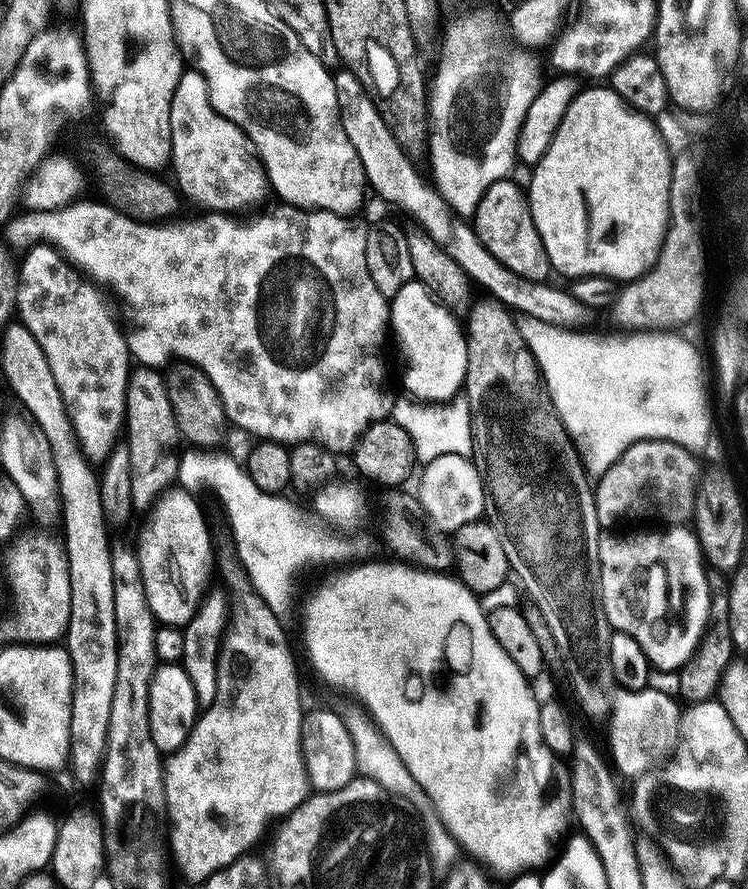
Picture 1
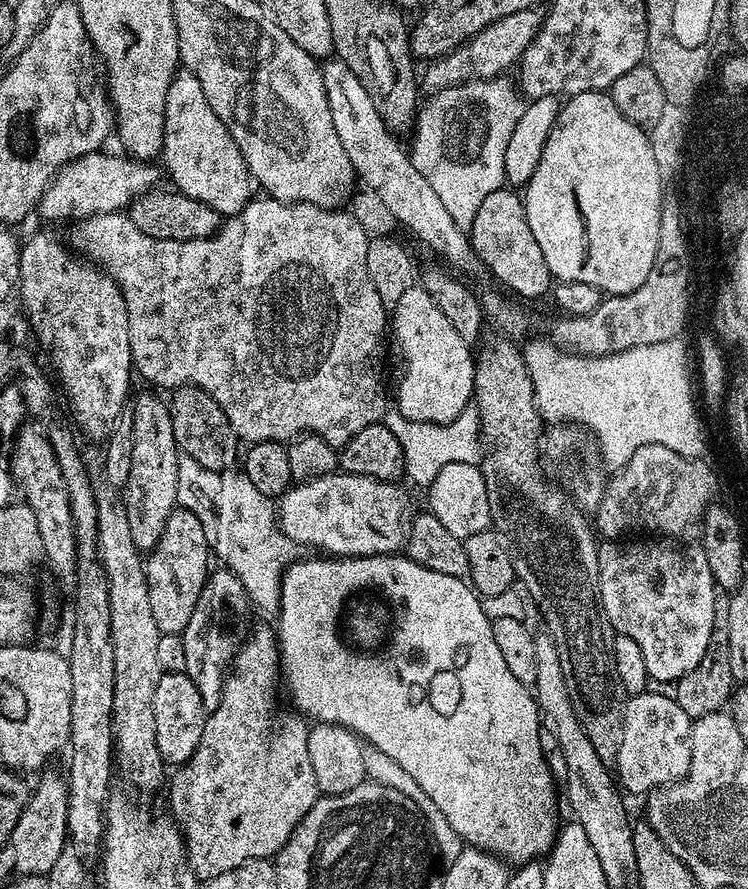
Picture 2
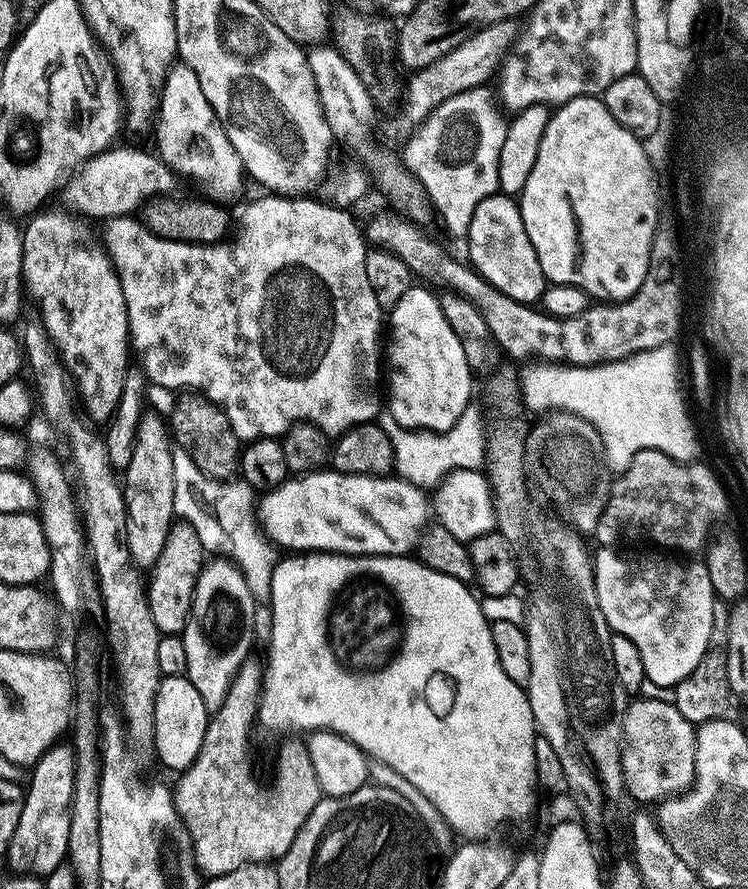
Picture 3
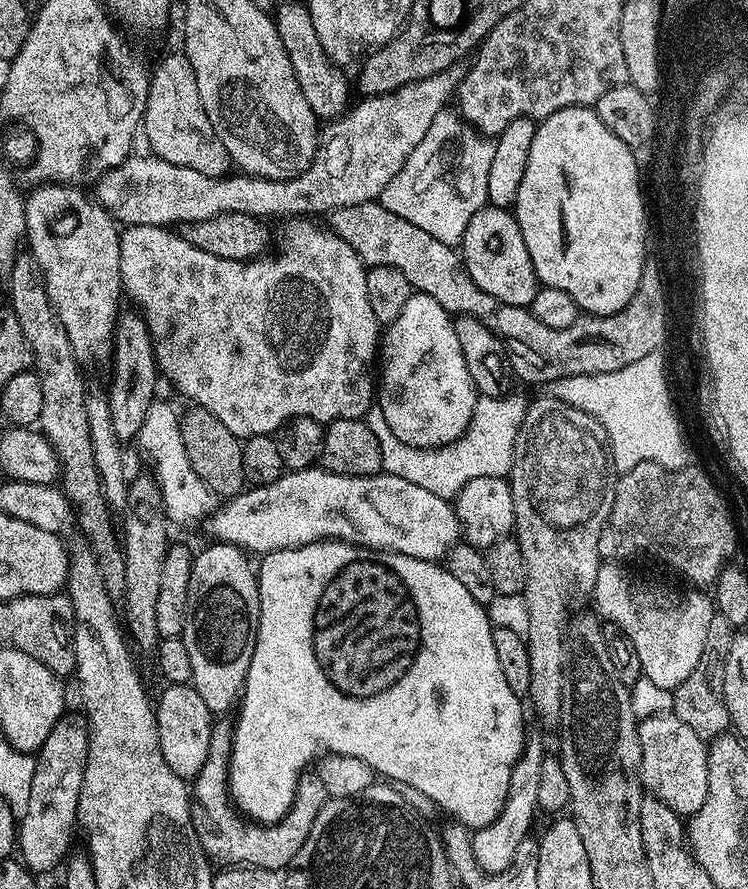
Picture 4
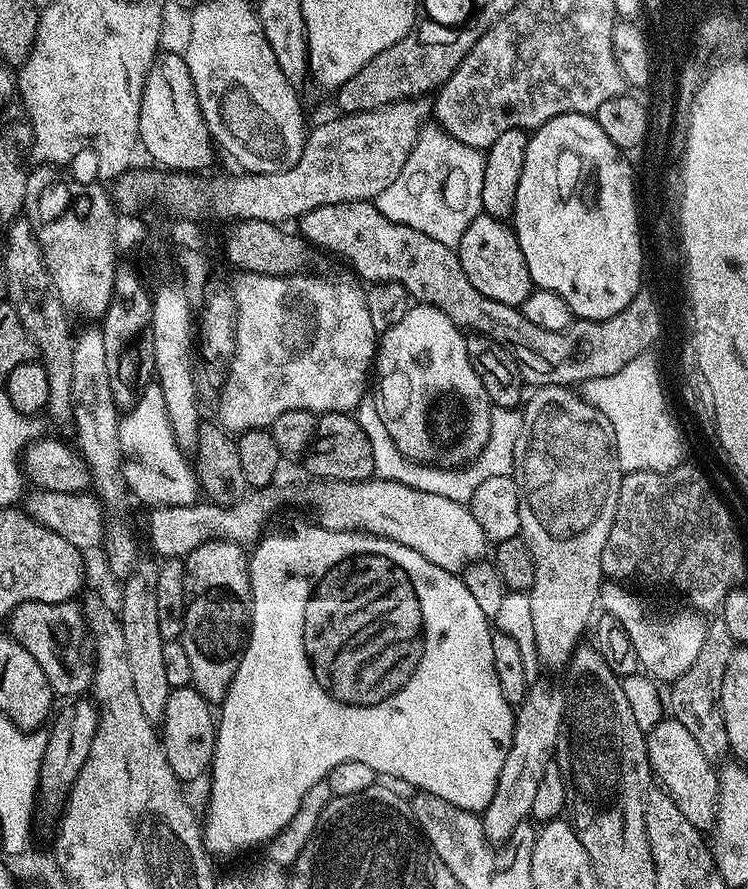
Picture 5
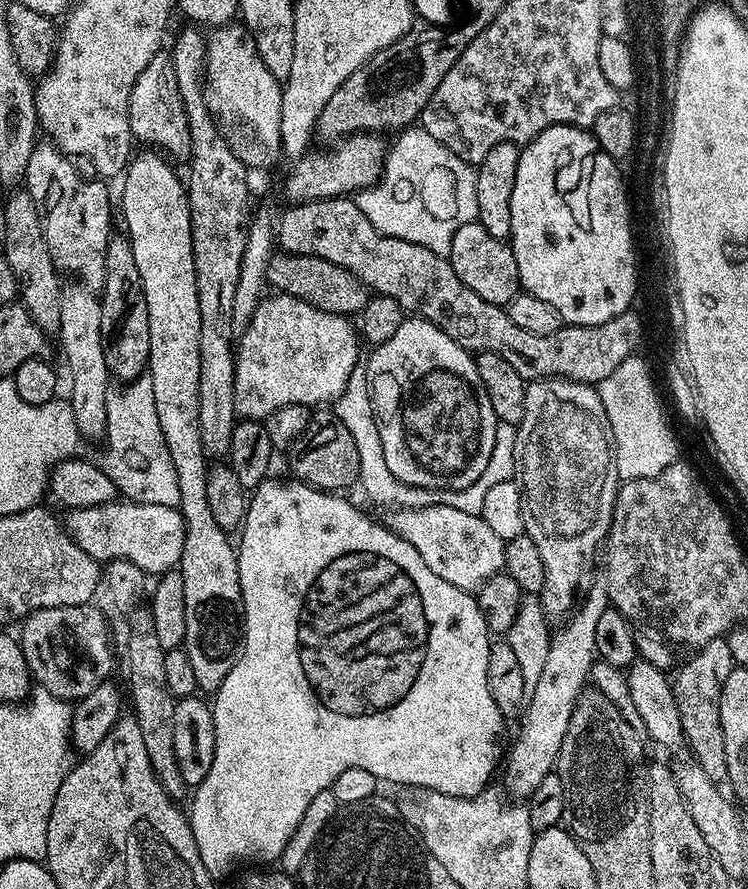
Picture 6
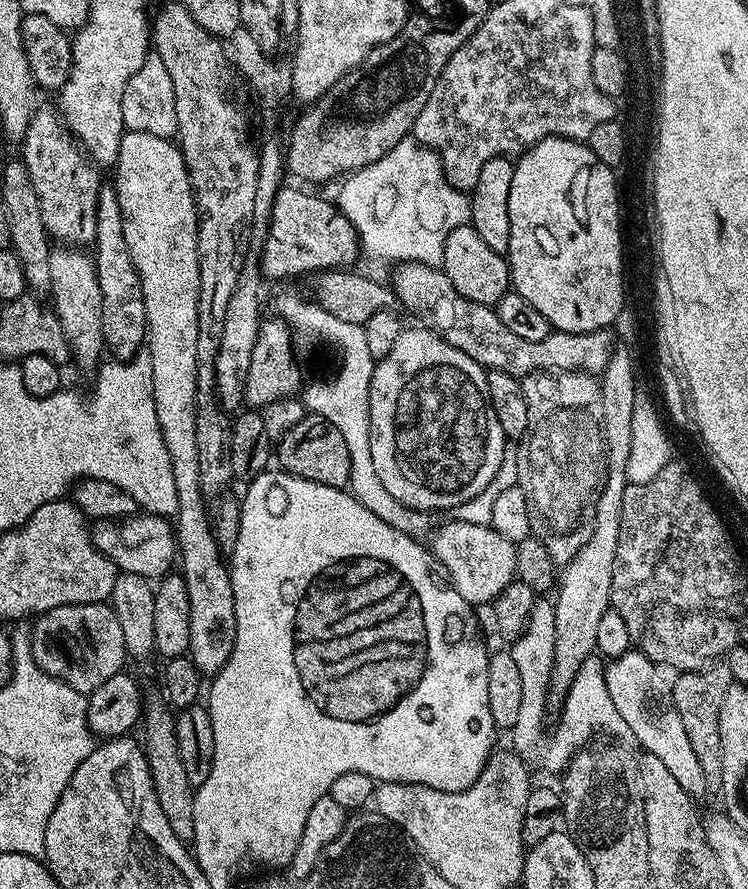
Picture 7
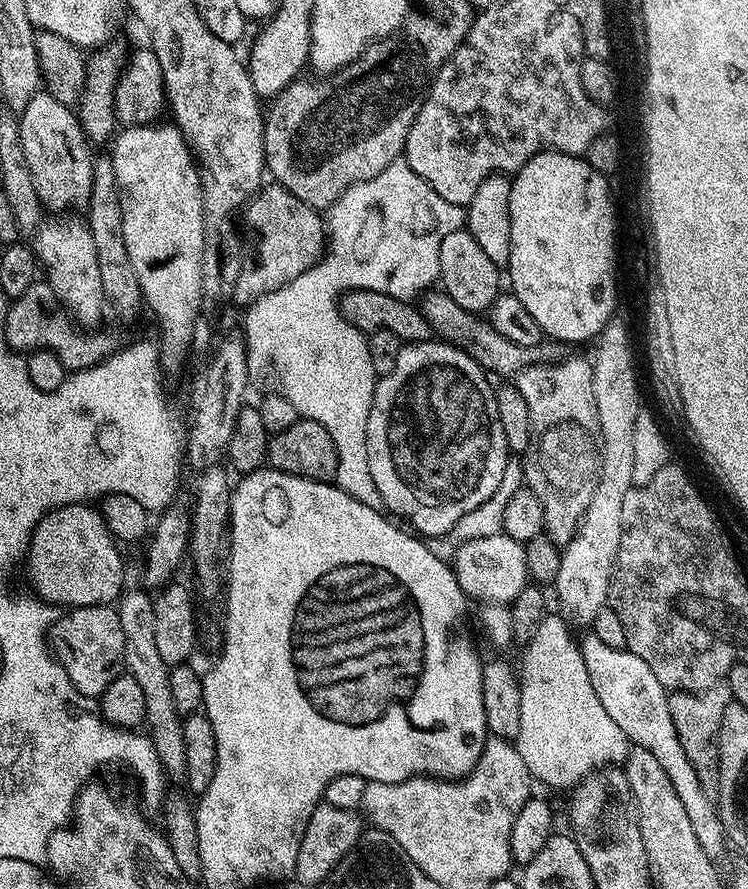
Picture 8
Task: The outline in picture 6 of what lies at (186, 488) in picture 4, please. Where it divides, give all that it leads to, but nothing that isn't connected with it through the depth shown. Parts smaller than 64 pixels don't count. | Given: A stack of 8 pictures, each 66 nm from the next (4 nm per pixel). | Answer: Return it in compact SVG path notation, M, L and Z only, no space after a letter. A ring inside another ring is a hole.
M146 374L120 386L117 392L116 389L109 391L104 436L106 441L108 440L108 449L104 452L102 467L104 473L114 482L117 493L125 501L171 508L179 505L178 474L174 474L174 462L170 462L170 450L166 450L162 426L158 426L158 410L154 410L154 386Z

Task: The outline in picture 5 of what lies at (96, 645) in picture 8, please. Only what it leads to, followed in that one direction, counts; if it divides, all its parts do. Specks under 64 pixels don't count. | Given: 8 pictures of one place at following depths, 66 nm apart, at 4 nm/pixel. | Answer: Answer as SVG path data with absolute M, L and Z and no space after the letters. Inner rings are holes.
M22 602L6 621L7 631L13 640L26 650L42 666L42 674L50 682L57 697L80 698L91 689L94 657L88 634L88 621L79 603Z

